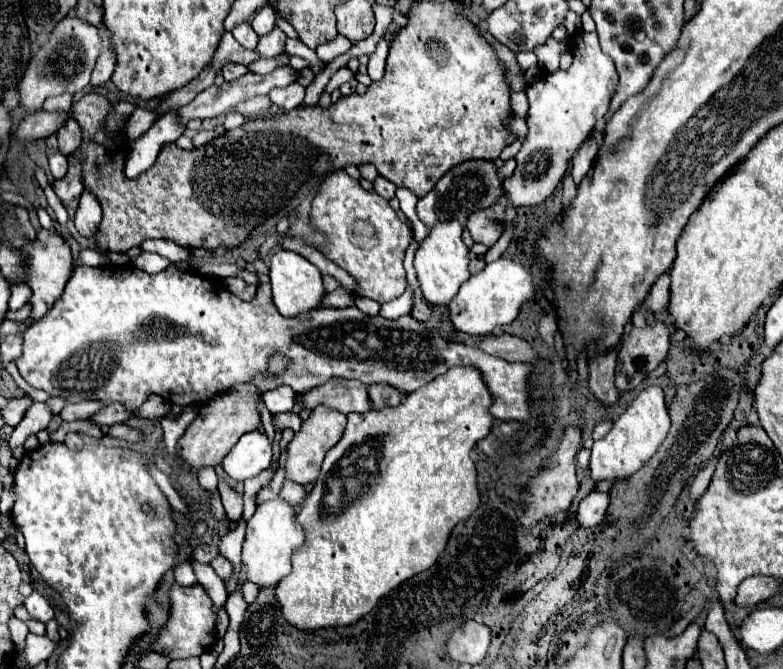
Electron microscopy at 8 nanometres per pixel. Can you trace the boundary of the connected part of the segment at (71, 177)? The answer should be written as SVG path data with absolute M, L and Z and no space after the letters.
M78 166L68 168L68 174L66 174L66 178L62 182L60 180L54 182L54 192L58 194L58 198L64 204L68 204L72 198L80 198L82 188L84 188L82 186L82 172L80 172Z

